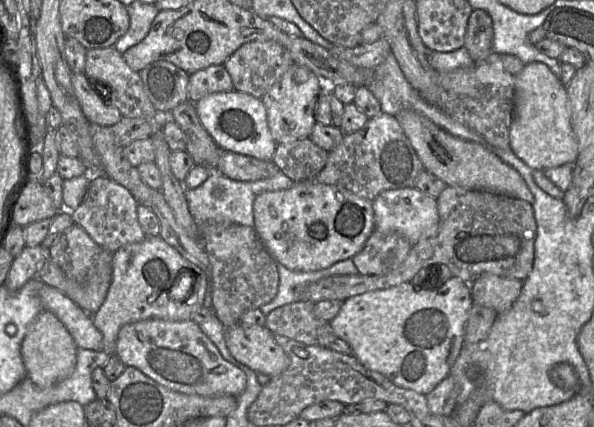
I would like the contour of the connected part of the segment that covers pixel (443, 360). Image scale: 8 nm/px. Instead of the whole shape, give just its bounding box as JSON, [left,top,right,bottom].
[330,275,473,395]

